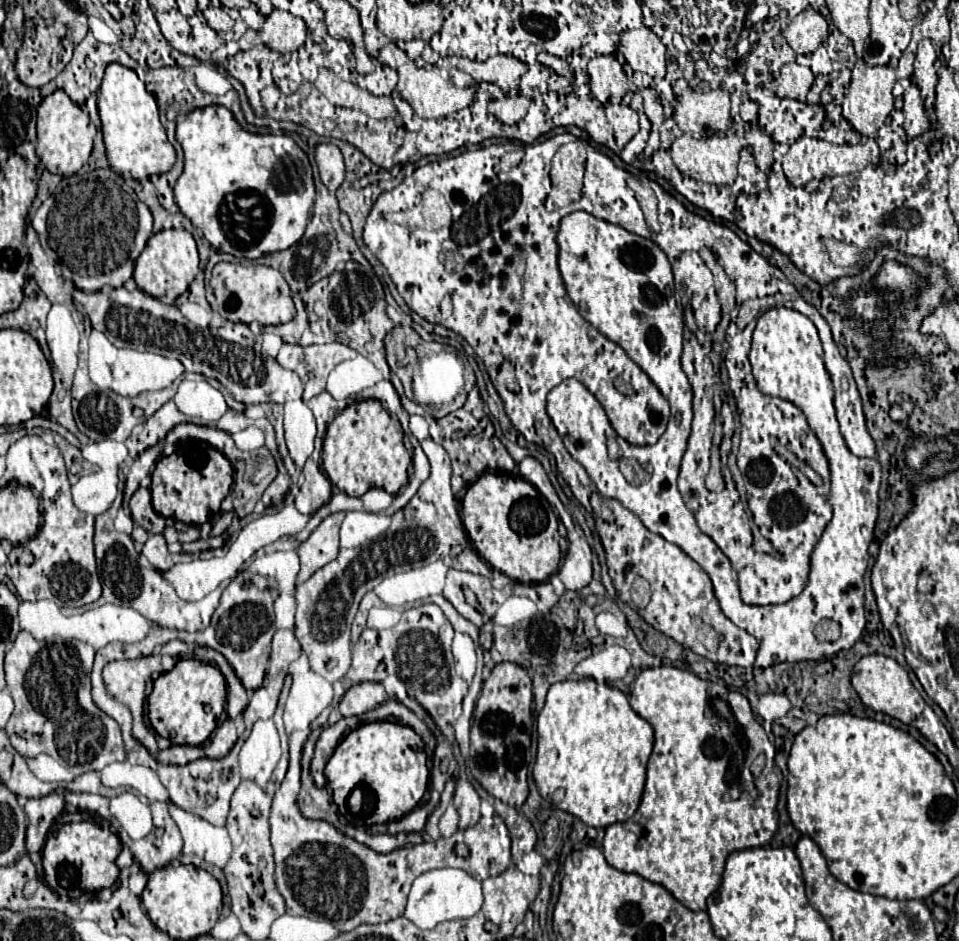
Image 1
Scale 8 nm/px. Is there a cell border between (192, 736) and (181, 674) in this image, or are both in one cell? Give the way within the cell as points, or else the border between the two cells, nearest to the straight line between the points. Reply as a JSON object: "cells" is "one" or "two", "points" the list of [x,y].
{"cells":"one","points":[[191,735],[195,716],[184,700]]}

